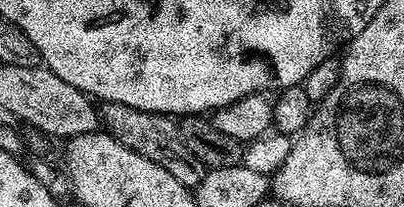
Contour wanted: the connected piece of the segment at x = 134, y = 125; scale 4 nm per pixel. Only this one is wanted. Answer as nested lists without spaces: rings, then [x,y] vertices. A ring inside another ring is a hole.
[[[102,102],[99,107],[99,119],[104,130],[114,135],[127,149],[139,153],[139,157],[147,157],[147,161],[155,161],[155,165],[163,165],[167,173],[171,173],[186,188],[194,188],[201,180],[203,168],[201,163],[187,149],[181,136],[180,126],[168,115],[156,115],[154,111],[135,109],[131,105]]]

